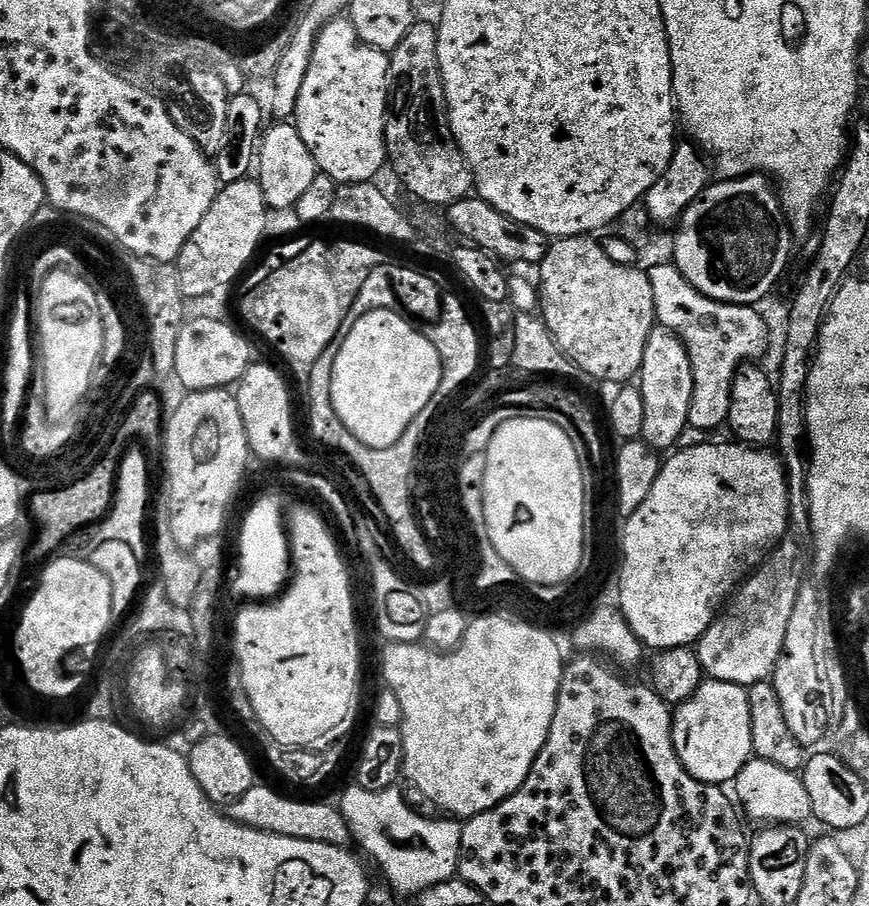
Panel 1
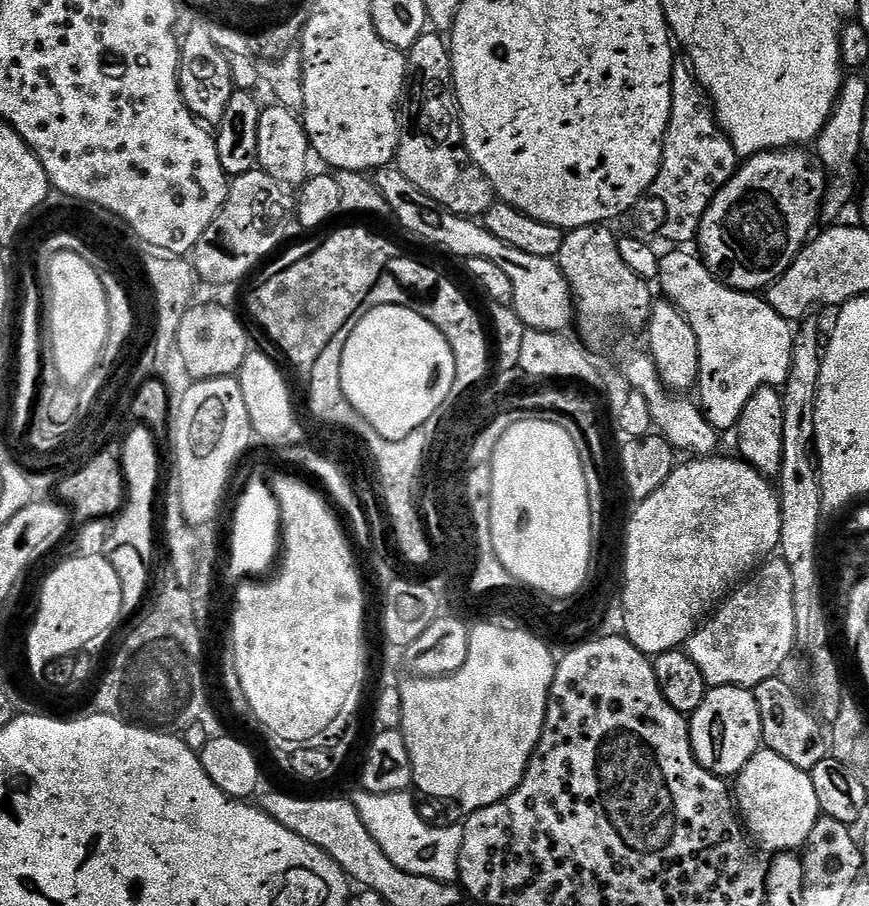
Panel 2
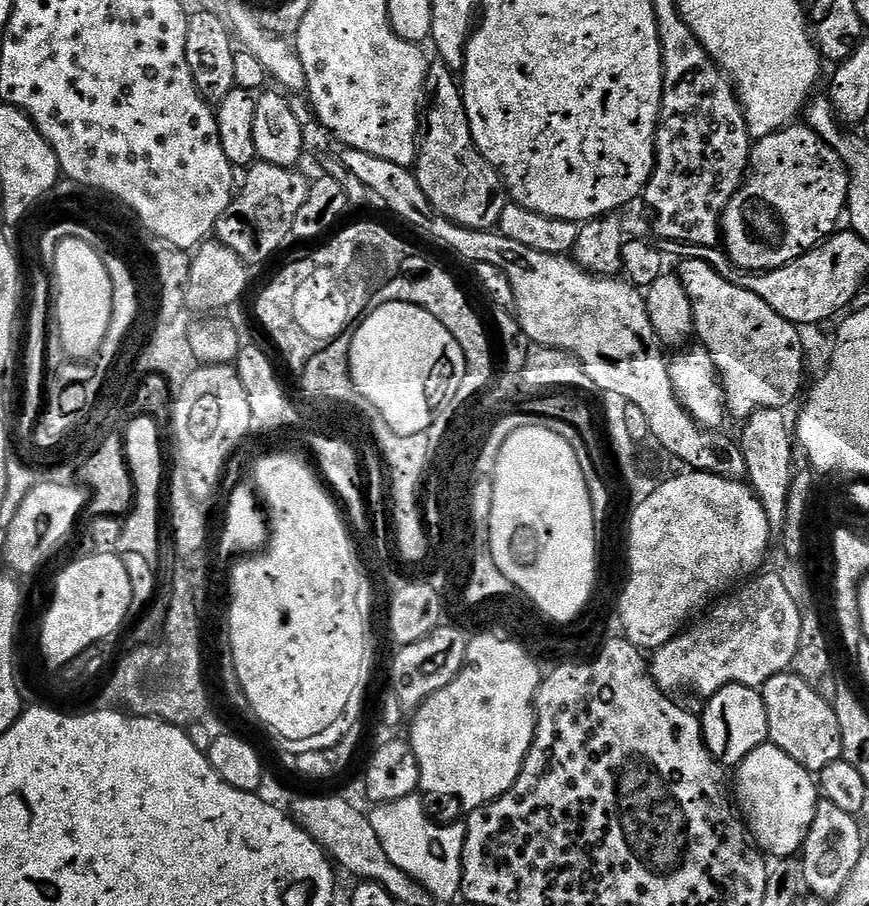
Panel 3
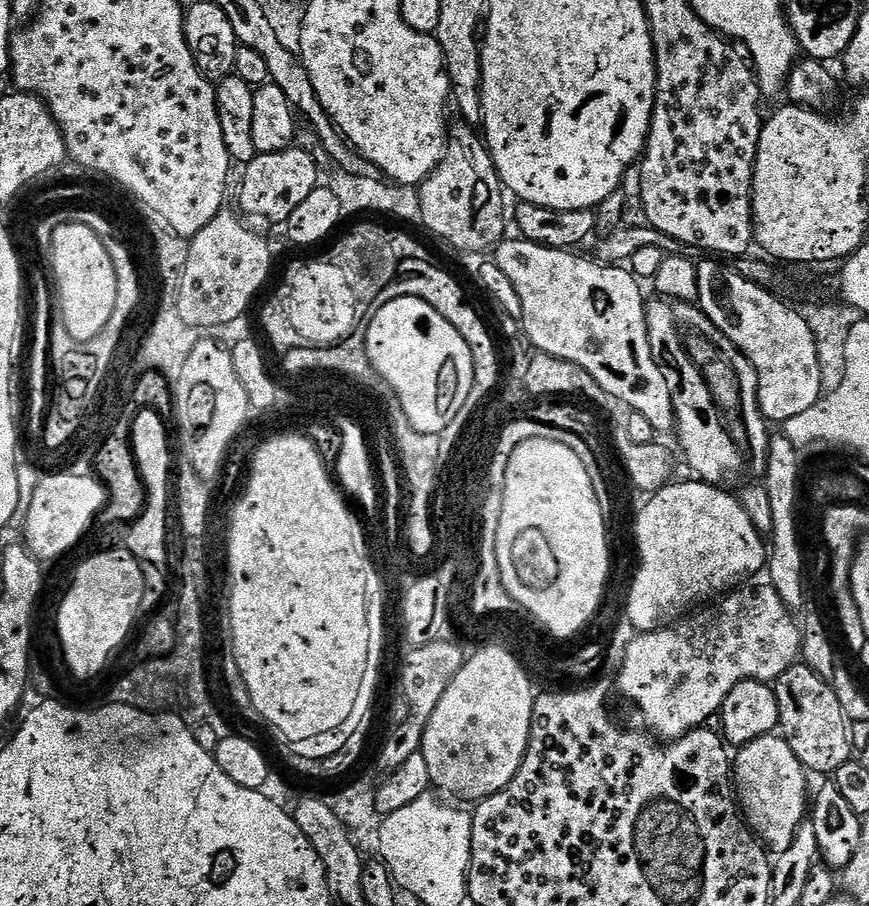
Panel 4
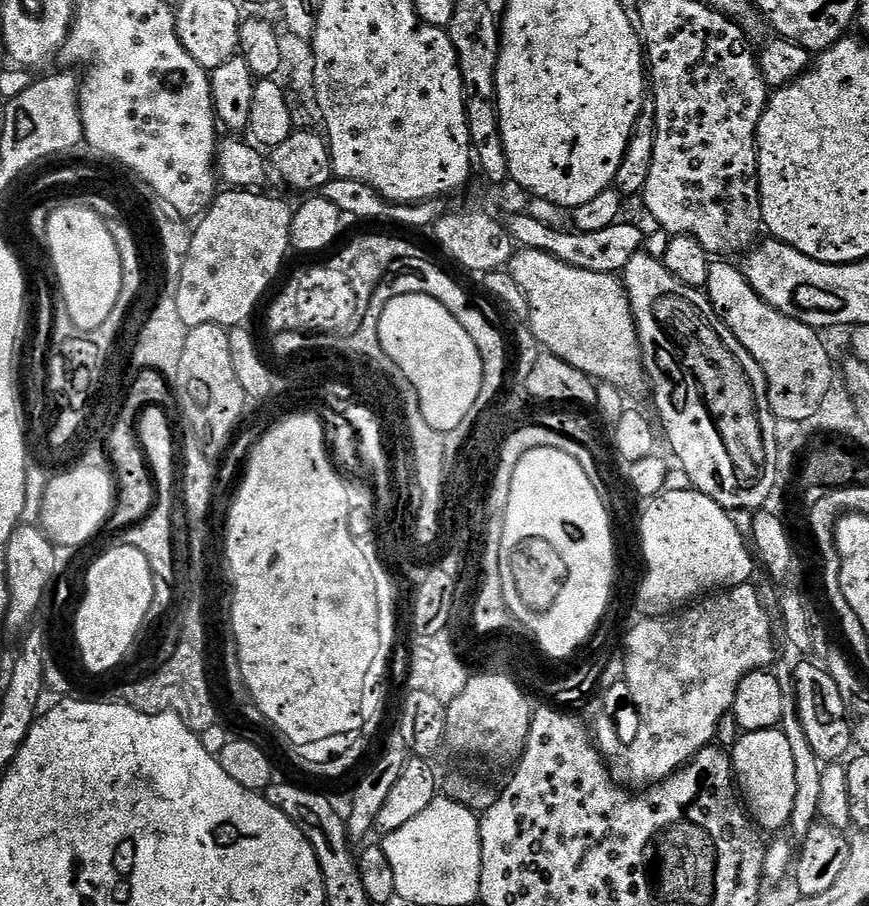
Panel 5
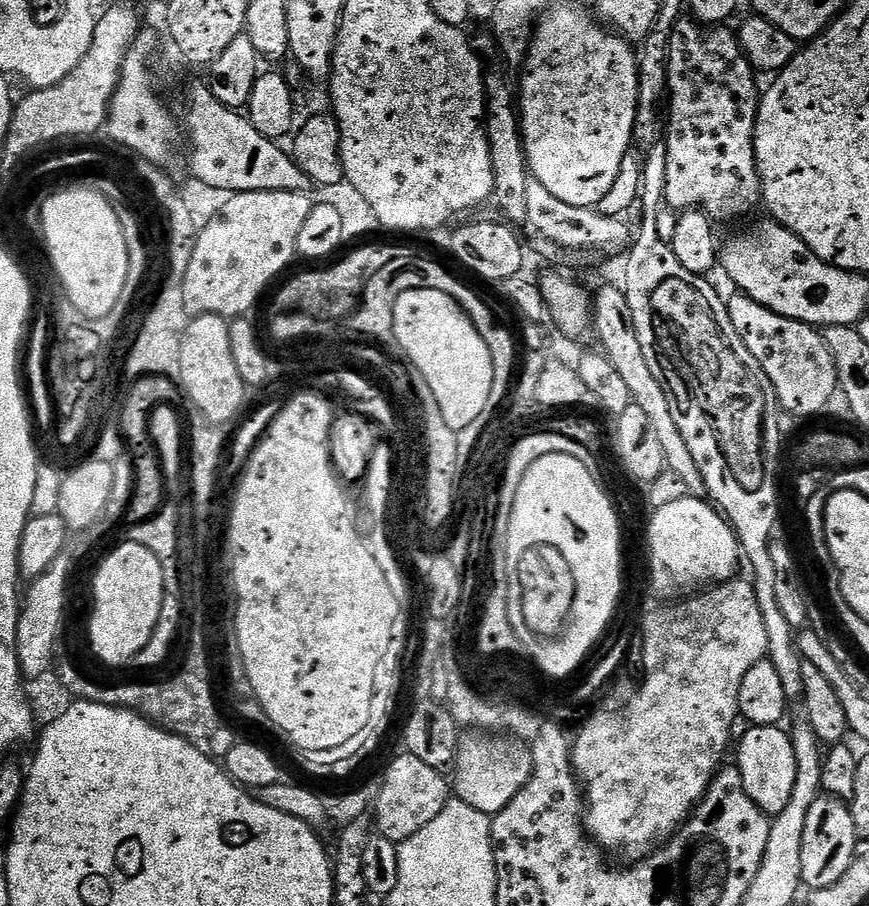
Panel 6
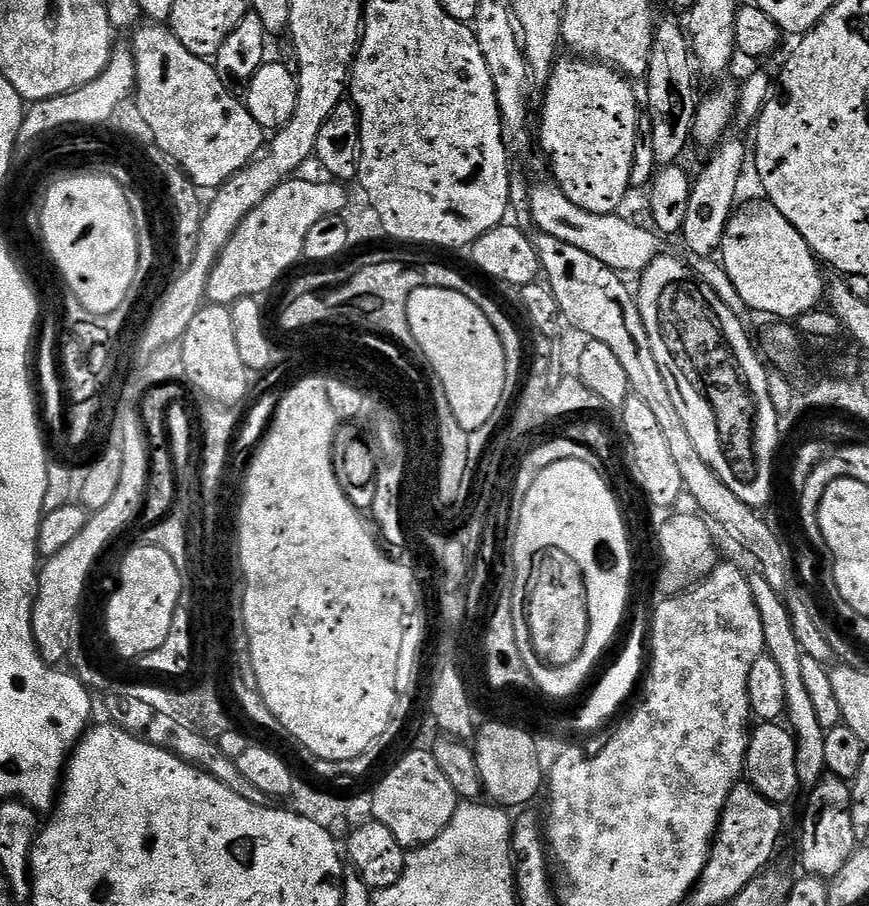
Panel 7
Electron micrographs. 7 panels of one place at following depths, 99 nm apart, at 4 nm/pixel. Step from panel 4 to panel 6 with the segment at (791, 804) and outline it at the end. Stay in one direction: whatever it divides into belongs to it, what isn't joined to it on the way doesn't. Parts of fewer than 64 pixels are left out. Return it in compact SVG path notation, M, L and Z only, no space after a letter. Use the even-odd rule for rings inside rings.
M752 726L740 740L740 753L735 763L742 774L742 786L746 794L770 818L786 809L795 782L795 754L791 735L780 726Z

